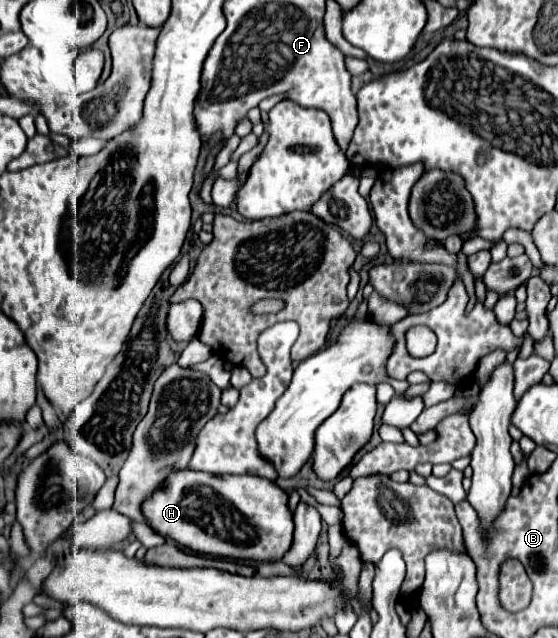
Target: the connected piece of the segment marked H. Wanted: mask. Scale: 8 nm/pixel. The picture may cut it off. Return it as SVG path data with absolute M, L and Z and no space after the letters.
M182 469L180 473L172 473L160 485L160 491L146 497L140 511L144 513L146 525L158 535L212 557L274 561L282 559L292 545L294 521L288 511L288 495L264 477L220 477Z

